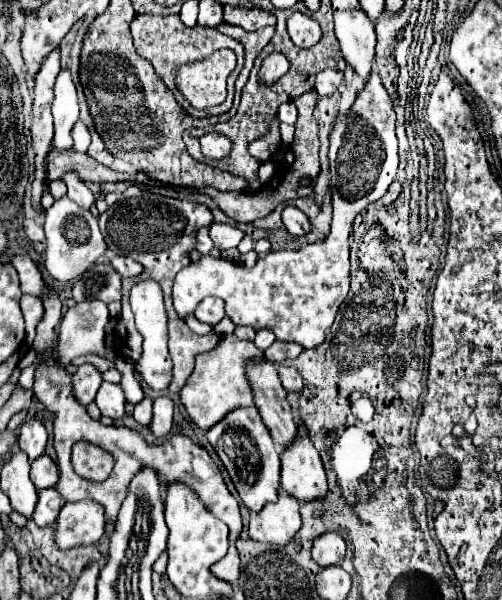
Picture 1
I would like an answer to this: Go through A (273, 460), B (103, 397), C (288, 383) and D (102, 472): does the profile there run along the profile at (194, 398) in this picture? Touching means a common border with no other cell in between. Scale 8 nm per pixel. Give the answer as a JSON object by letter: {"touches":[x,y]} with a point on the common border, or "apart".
{"A":{"touches":[228,412]},"B":"apart","C":"apart","D":"apart"}

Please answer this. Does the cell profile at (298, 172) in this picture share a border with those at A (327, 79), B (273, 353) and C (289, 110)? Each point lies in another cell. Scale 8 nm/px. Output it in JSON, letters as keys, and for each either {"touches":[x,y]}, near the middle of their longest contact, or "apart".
{"A":{"touches":[317,94]},"B":"apart","C":{"touches":[297,113]}}

